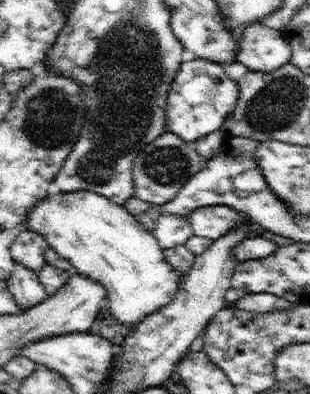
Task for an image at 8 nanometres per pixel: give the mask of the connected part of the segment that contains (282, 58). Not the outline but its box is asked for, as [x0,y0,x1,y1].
[235,21,291,72]

